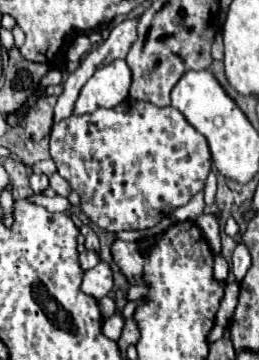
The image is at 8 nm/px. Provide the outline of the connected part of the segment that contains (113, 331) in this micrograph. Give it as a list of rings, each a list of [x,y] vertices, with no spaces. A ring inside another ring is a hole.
[[[115,310],[115,314],[111,318],[105,320],[105,326],[103,326],[103,334],[111,340],[119,340],[121,336],[121,330],[125,326],[125,318],[121,314],[121,310]]]

